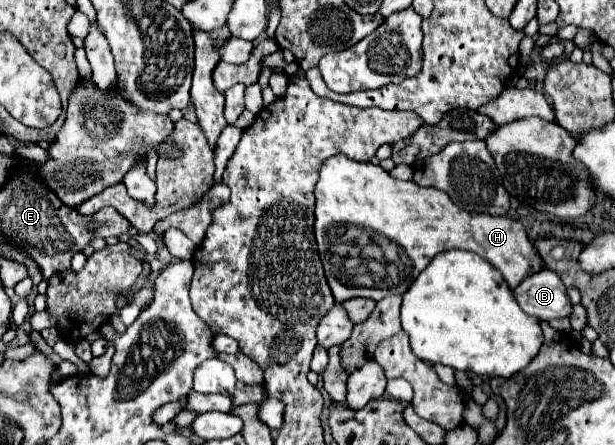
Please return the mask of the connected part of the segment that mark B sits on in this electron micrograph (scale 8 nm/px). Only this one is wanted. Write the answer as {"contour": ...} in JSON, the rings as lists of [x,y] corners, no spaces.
{"contour":[[[543,269],[527,277],[513,293],[519,307],[541,321],[569,317],[573,309],[565,285],[551,269]]]}

